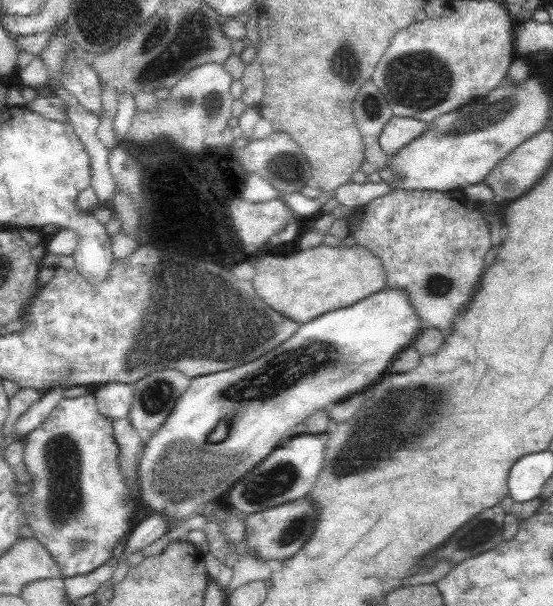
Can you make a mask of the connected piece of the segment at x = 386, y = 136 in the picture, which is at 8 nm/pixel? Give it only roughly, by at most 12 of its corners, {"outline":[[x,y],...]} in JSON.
{"outline":[[393,116],[377,138],[391,157],[421,136],[428,123]]}

